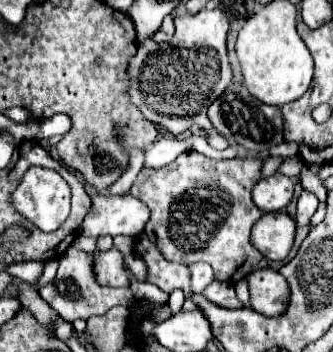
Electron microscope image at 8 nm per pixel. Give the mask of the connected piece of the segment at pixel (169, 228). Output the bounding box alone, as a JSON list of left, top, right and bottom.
[129,152,263,284]

